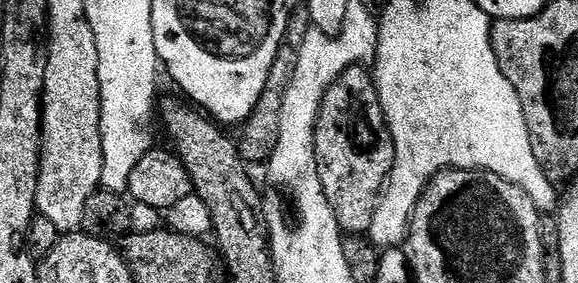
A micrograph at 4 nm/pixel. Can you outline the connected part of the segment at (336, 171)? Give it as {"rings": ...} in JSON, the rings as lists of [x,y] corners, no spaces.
{"rings":[[[360,65],[345,69],[345,73],[341,73],[341,77],[337,77],[337,81],[333,81],[333,85],[329,85],[329,89],[321,101],[321,109],[319,110],[317,125],[315,126],[315,156],[317,157],[317,165],[319,166],[321,189],[325,189],[325,197],[329,201],[329,209],[333,209],[333,217],[337,217],[337,225],[340,231],[347,235],[367,235],[373,225],[373,213],[377,213],[379,196],[382,195],[383,188],[387,185],[387,179],[391,176],[391,170],[395,167],[395,142],[393,141],[391,130],[387,124],[387,118],[383,112],[381,97],[377,93],[374,74],[366,66]]]}

